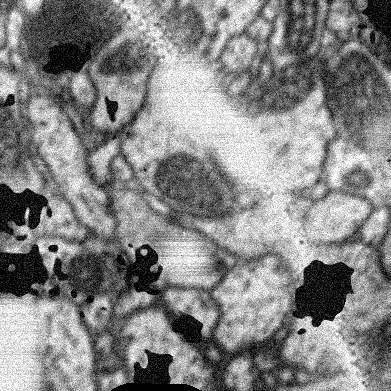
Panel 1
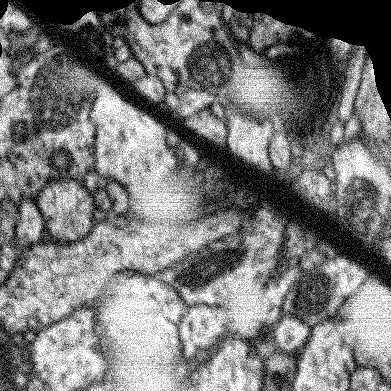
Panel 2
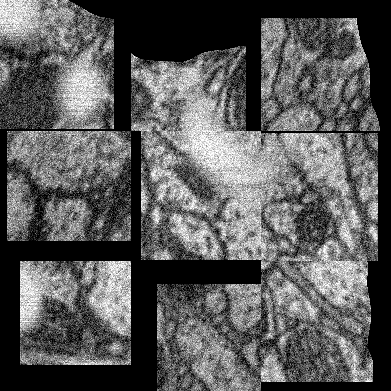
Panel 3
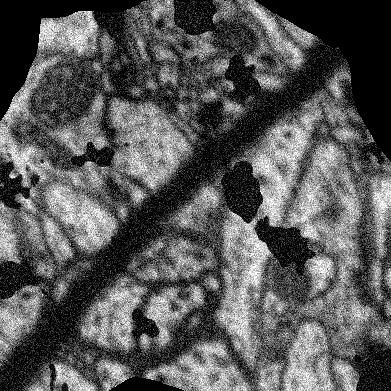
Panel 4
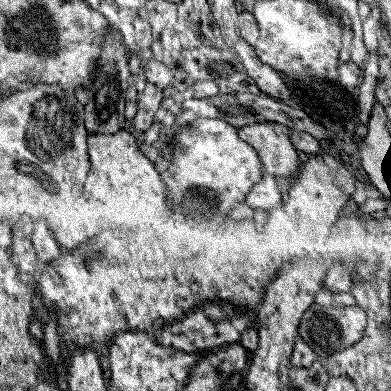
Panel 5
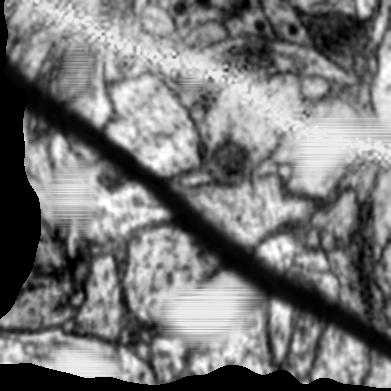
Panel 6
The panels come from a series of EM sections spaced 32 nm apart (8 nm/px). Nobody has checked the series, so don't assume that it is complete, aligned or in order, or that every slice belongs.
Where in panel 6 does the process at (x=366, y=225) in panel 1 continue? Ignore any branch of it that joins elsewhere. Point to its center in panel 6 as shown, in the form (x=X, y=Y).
(x=65, y=161)

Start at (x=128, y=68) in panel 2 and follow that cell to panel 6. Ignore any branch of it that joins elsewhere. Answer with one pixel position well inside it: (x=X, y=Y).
(x=154, y=19)

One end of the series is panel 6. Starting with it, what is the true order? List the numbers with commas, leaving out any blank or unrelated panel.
6, 5, 4, 3, 2, 1

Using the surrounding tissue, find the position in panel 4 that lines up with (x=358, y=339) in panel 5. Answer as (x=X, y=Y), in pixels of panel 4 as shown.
(x=328, y=289)

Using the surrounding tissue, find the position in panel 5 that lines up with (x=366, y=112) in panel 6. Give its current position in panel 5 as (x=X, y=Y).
(x=361, y=173)

